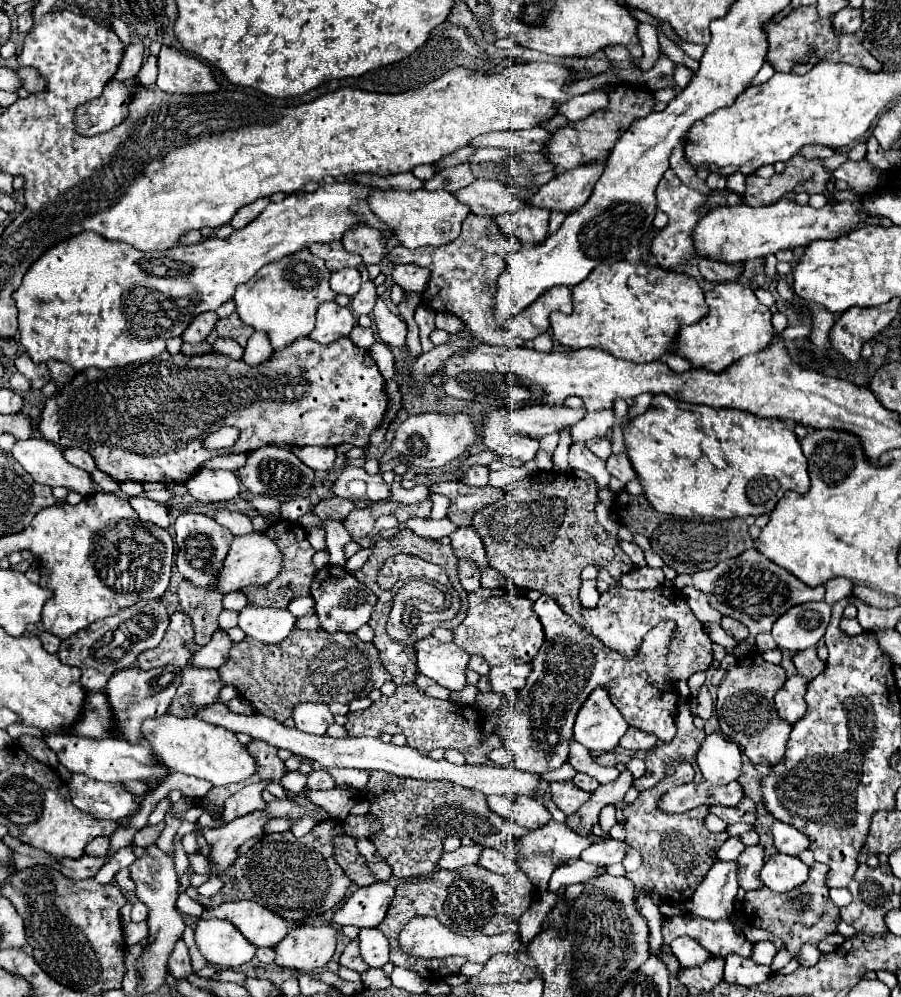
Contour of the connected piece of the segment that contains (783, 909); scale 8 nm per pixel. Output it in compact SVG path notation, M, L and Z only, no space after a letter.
M814 863L810 869L808 881L788 893L776 893L776 891L770 891L768 887L746 893L742 901L742 909L748 925L756 929L764 929L770 935L782 939L786 949L792 955L798 955L798 951L806 943L818 947L818 943L824 937L836 933L836 925L840 921L840 907L836 907L828 897L826 871L828 867L824 863Z

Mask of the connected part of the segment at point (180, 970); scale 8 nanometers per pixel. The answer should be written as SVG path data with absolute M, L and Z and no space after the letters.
M178 939L178 943L174 943L174 951L170 953L170 959L168 959L168 971L176 979L182 979L188 973L192 973L190 955L188 955L188 947L186 947L184 939Z

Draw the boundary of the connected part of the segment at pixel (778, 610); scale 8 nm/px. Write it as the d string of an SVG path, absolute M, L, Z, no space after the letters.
M748 549L734 559L726 559L710 571L700 571L694 575L678 575L674 581L670 581L670 585L674 589L682 589L684 585L700 589L708 597L710 607L714 607L722 615L738 619L750 629L748 639L736 645L736 651L740 653L740 657L752 651L752 647L756 645L756 635L770 631L772 623L780 615L784 615L790 607L800 605L804 601L824 601L824 587L812 589L804 585L792 573L788 573L786 569L782 571L782 567L774 565L770 559L766 559L762 553L754 549Z

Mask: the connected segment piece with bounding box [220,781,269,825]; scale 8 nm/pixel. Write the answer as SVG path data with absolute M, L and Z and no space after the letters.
M269 781L248 785L244 789L240 789L236 795L228 797L224 803L224 813L222 813L222 825L232 821L234 817L246 815L250 811L262 810L266 807L266 801L262 799L262 792L266 790Z

